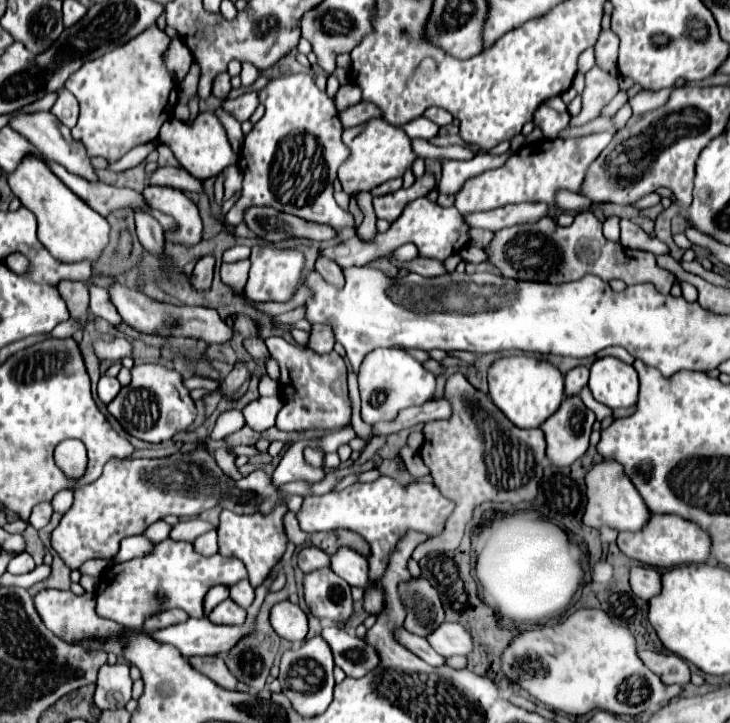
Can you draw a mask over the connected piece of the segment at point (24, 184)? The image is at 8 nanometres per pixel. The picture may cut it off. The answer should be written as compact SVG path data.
M26 155L26 159L16 167L16 171L6 173L12 193L20 203L30 209L38 219L38 239L42 245L60 261L94 261L100 251L108 245L108 221L90 209L78 195L74 195L48 167L48 163L36 155Z

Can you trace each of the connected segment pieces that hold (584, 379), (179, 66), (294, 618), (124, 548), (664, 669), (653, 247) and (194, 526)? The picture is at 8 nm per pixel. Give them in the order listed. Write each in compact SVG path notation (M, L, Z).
M578 365L564 375L564 391L566 395L578 395L580 389L588 385L588 367Z
M180 37L170 39L170 45L168 45L166 53L162 55L162 59L164 59L166 71L170 73L172 79L176 79L176 83L180 83L186 77L186 73L192 65L192 53L184 47Z
M282 601L282 603L276 603L272 607L272 613L270 613L270 623L274 627L274 631L286 639L286 641L292 641L292 643L300 643L304 641L306 633L308 633L308 619L306 619L306 613L290 603L290 601Z
M132 535L122 539L120 551L114 557L114 563L124 563L128 559L134 557L142 557L142 555L150 555L150 547L154 547L154 543L150 539L146 539L144 535Z
M638 651L638 657L664 683L668 683L668 685L670 683L680 683L680 685L690 683L690 669L688 669L686 661L682 661L680 657L654 653L654 651Z
M622 219L622 223L620 223L620 241L624 247L642 249L642 251L648 251L654 255L668 255L670 253L670 249L660 239L650 237L648 233L644 233L638 225L634 225L628 219Z
M182 519L178 525L174 525L169 534L174 541L194 541L196 537L212 531L214 525L200 521L200 519Z

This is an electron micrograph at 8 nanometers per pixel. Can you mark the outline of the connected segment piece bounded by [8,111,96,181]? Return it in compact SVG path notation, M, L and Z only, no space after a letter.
M36 111L36 113L12 113L10 115L10 121L8 125L18 131L22 137L26 137L30 143L34 143L34 147L38 147L38 153L46 159L46 161L54 161L54 163L60 163L64 165L70 173L76 173L76 175L82 175L86 177L88 181L96 181L96 173L90 165L90 157L86 153L86 149L76 143L70 135L70 129L64 127L50 111Z

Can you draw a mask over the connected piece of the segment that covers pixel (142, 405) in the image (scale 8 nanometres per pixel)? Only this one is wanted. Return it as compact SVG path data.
M136 365L132 369L132 383L122 387L108 403L108 411L118 419L126 433L148 443L164 443L172 439L178 431L192 425L196 417L194 401L182 385L182 377L174 369L166 369L162 365Z

